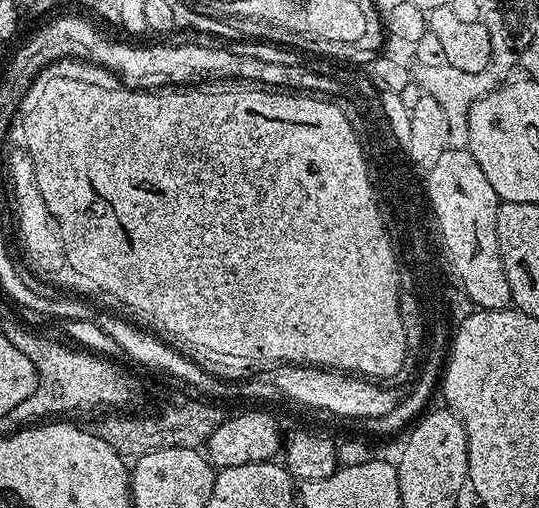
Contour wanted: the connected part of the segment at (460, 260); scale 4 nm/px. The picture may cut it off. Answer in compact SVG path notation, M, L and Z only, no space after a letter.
M451 146L440 154L437 168L430 177L429 194L433 196L442 231L446 233L449 259L452 261L454 277L467 291L473 307L487 308L511 307L508 278L504 278L504 262L500 262L500 242L496 242L496 214L499 198L492 190L492 182L480 170L476 158L472 158L469 147Z

